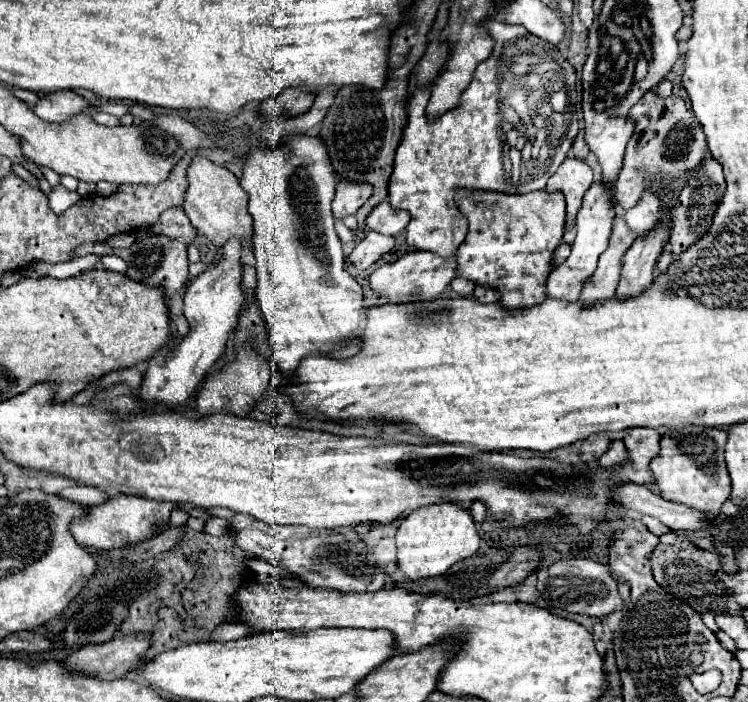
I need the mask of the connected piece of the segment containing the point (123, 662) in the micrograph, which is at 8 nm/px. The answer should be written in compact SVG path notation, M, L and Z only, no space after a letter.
M147 632L115 636L105 644L83 646L81 650L73 652L65 660L65 664L71 670L97 674L99 678L105 680L123 678L127 672L135 670L141 664L143 654L151 646L149 642L151 642L151 634Z

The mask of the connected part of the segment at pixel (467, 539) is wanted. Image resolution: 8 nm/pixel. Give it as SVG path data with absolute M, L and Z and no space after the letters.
M451 502L429 504L413 510L407 518L403 518L397 530L397 564L399 570L411 580L439 576L455 562L473 556L479 550L479 544L481 536L469 510Z

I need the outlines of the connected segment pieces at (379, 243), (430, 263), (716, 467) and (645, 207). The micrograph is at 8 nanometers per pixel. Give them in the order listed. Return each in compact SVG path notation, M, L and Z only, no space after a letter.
M369 230L365 240L357 242L353 252L349 254L349 262L355 264L359 270L365 270L371 264L375 264L383 254L391 252L393 244L395 244L393 236L385 236L385 234L379 234L375 230Z
M409 252L405 256L401 256L397 262L393 264L385 264L381 268L377 268L371 276L369 276L369 286L375 294L379 294L379 298L383 298L385 302L405 302L409 298L421 298L421 300L433 300L437 298L447 286L449 282L455 278L455 262L457 258L453 256L449 262L441 260L439 256L433 256L429 252Z
M685 426L679 430L667 430L661 438L661 452L649 464L657 494L665 500L699 510L707 518L717 518L723 502L731 496L731 478L723 456L725 442L727 434L721 428Z
M645 192L643 200L625 212L625 222L629 226L631 232L637 232L639 238L643 238L647 232L653 232L659 220L659 210L661 210L661 202L657 198L655 192Z

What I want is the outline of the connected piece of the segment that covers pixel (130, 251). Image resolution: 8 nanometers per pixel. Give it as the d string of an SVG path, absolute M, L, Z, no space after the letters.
M149 234L141 240L137 240L133 246L123 248L123 250L113 250L119 258L127 262L127 276L149 284L149 286L161 286L165 290L165 296L169 298L177 288L181 288L187 282L187 244L183 240L169 240L163 234Z

